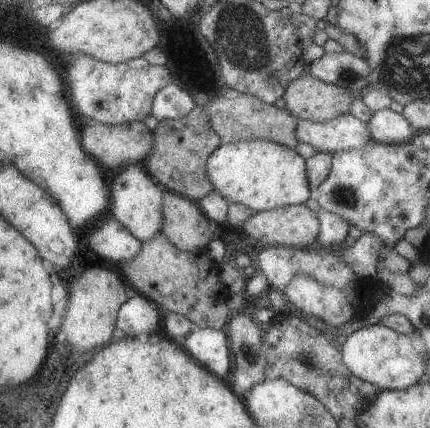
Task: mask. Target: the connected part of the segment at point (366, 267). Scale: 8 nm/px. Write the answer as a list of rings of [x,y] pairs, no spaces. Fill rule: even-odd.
[[[363,233],[351,247],[342,250],[341,257],[359,278],[376,278],[379,253],[384,244],[374,233]]]

